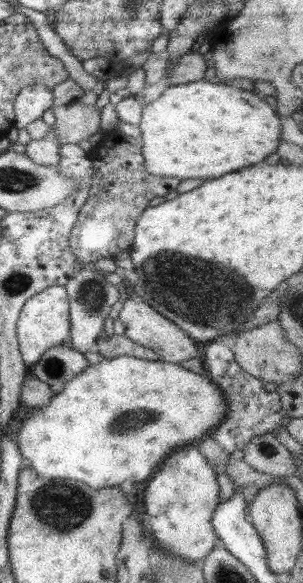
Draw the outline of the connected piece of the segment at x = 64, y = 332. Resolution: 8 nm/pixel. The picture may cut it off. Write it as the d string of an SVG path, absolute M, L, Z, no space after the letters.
M65 286L48 287L34 294L21 308L16 335L23 362L30 368L46 350L60 346L70 337L69 303Z

